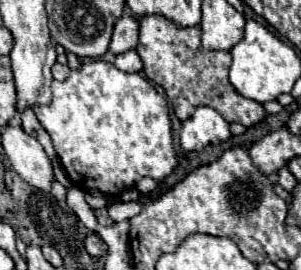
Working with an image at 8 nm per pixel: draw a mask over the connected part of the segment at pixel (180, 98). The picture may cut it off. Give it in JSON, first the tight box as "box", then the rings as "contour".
{"box":[137,16,267,128],"contour":[[[143,16],[139,22],[139,46],[137,52],[143,60],[143,72],[149,80],[163,86],[167,98],[173,104],[173,110],[181,122],[185,122],[195,106],[211,106],[215,108],[227,122],[243,124],[245,128],[259,124],[267,112],[255,102],[243,98],[235,86],[229,82],[229,66],[231,54],[227,50],[203,50],[201,46],[201,28],[179,28],[171,20],[163,16]]]}

